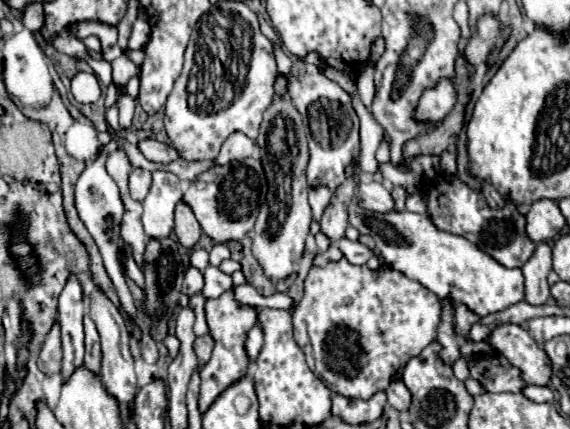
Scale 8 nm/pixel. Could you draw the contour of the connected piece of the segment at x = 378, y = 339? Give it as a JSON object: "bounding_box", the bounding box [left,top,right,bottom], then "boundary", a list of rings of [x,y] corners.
{"bounding_box":[294,257,440,399],"boundary":[[[344,257],[336,263],[328,263],[324,267],[312,267],[306,281],[304,281],[304,297],[294,307],[294,339],[298,347],[304,351],[308,365],[314,369],[312,345],[308,339],[308,321],[314,315],[338,315],[344,321],[346,329],[352,329],[356,335],[356,399],[370,399],[378,391],[386,391],[392,379],[400,379],[402,369],[406,367],[408,359],[420,355],[428,343],[436,337],[436,325],[440,321],[440,299],[432,295],[426,287],[416,281],[410,281],[404,273],[382,265],[378,271],[370,271],[366,265],[350,265]]]}

